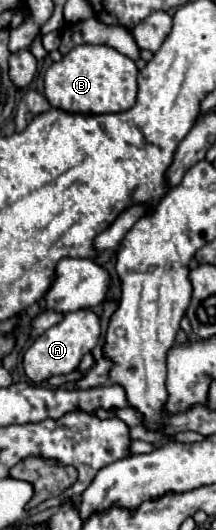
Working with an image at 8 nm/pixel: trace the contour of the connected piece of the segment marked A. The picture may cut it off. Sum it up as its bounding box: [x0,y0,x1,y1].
[24,310,100,384]

